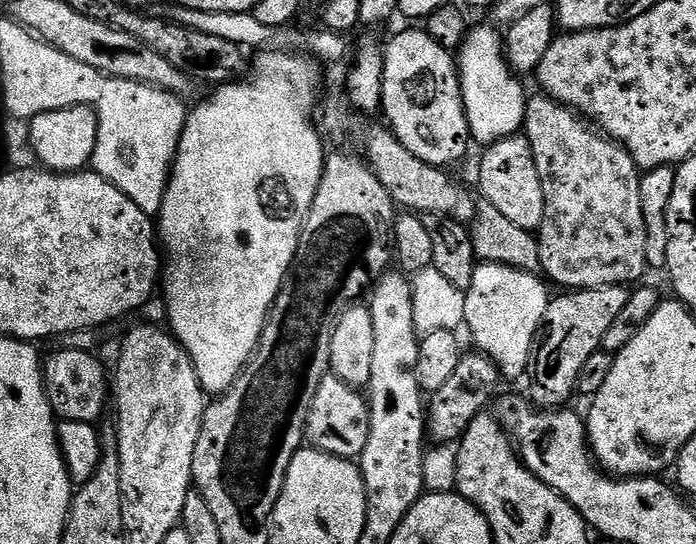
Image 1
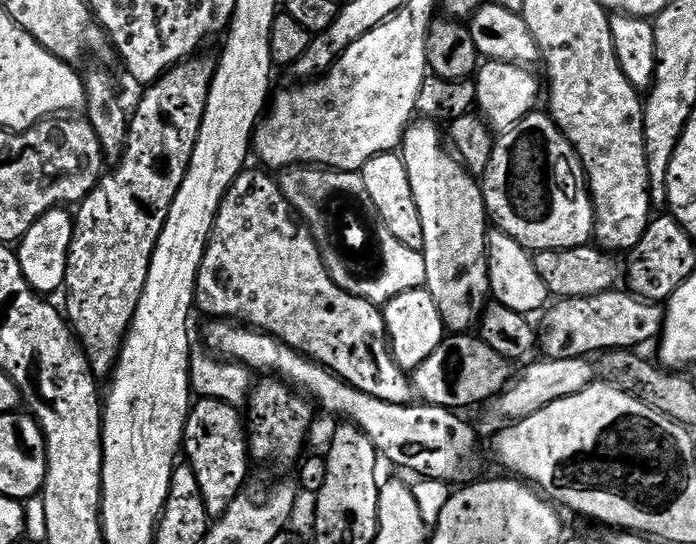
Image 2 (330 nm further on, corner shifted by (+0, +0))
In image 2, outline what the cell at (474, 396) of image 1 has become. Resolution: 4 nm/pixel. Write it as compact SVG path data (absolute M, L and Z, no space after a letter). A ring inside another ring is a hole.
M627 290L557 299L555 303L543 313L544 321L538 324L538 348L550 360L588 358L593 355L591 352L603 354L613 348L636 350L647 340L655 341L664 327L664 308L659 303L633 296Z

